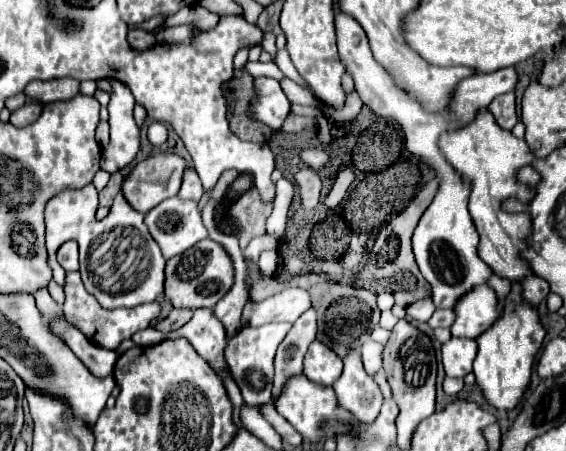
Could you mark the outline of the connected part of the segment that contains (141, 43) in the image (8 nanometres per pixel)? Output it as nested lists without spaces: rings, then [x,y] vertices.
[[[132,29],[128,33],[128,41],[134,49],[148,49],[156,43],[156,33],[154,31],[144,31],[144,29]]]

